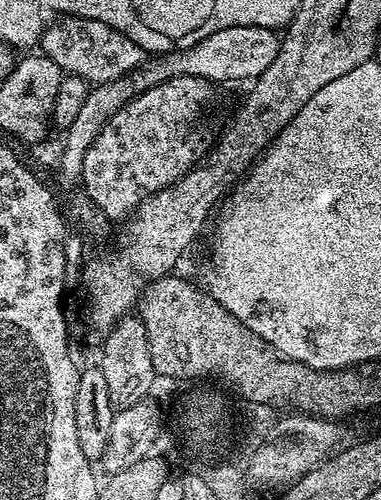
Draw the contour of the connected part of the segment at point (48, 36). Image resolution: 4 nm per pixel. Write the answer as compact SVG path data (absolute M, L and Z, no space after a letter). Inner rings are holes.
M66 20L63 26L51 24L41 31L42 50L45 57L52 59L67 75L82 78L91 87L107 86L109 82L121 82L133 70L138 70L142 66L142 61L148 58L147 51L137 46L128 36L124 36L119 30L106 27L102 22L91 22L89 20Z

